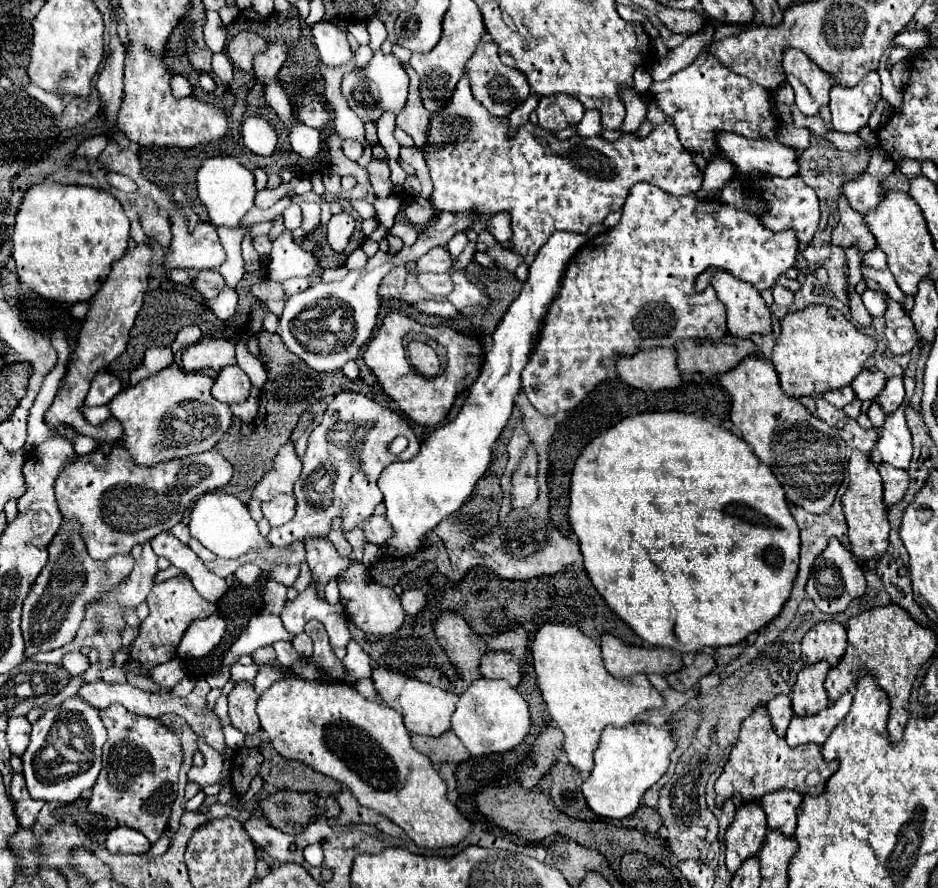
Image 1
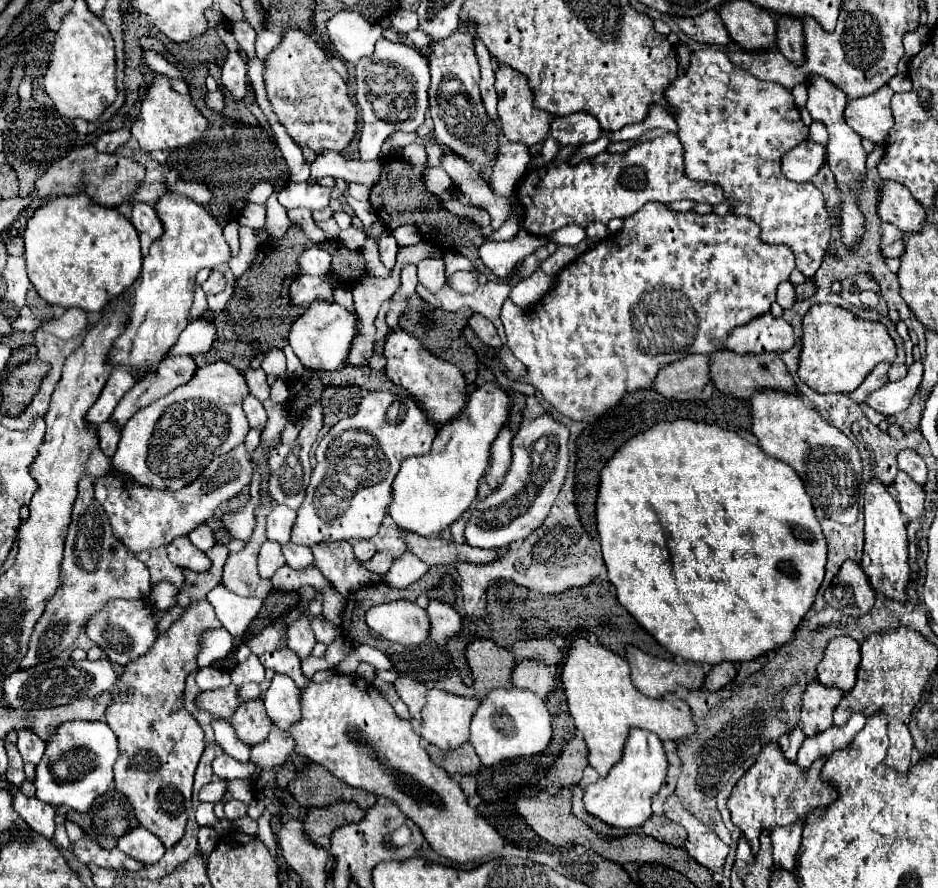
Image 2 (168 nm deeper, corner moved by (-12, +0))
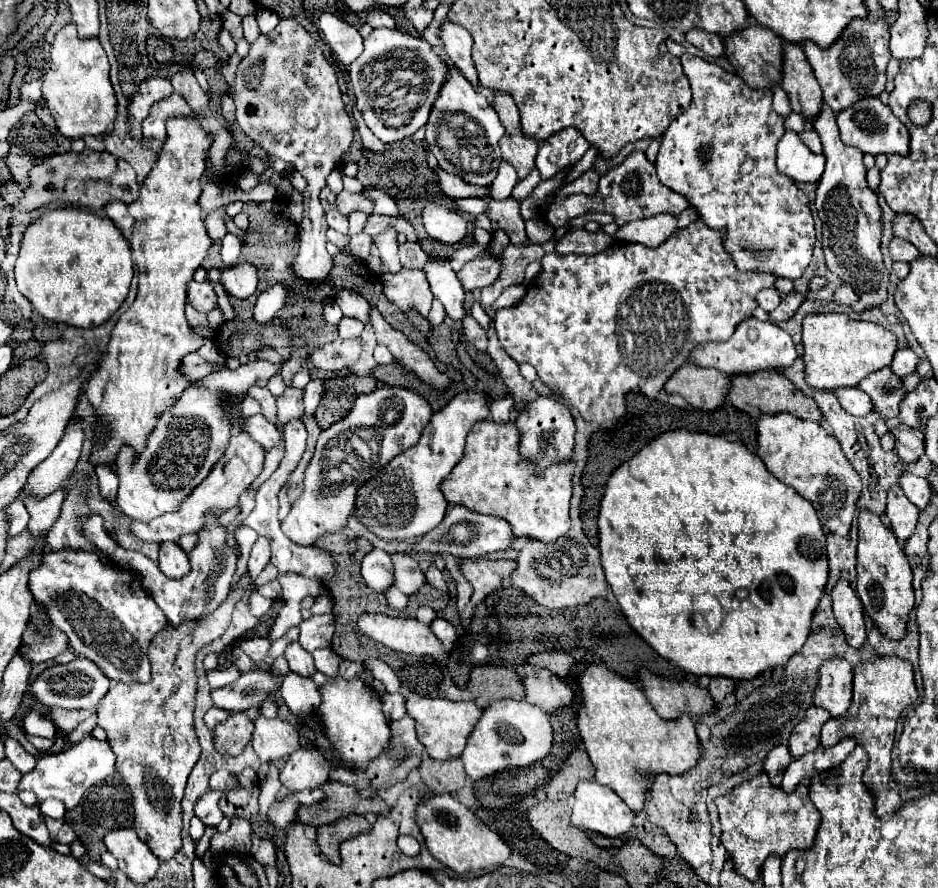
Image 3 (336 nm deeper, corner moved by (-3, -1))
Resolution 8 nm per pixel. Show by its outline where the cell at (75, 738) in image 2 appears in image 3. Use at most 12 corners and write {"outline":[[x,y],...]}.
{"outline":[[85,736],[69,750],[41,758],[16,793],[67,810],[87,788],[115,772],[107,742]]}

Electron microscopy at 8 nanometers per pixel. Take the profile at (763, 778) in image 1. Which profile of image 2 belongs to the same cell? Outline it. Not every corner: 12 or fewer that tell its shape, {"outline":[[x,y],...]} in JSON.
{"outline":[[766,743],[734,785],[728,809],[758,851],[762,829],[838,799],[808,769]]}

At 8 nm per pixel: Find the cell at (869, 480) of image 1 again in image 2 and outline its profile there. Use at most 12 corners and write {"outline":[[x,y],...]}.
{"outline":[[876,477],[864,489],[864,557],[876,591],[906,601],[906,521]]}

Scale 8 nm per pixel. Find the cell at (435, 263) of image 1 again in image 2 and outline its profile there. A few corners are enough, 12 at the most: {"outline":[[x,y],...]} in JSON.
{"outline":[[442,259],[418,263],[418,281],[436,293],[446,283]]}

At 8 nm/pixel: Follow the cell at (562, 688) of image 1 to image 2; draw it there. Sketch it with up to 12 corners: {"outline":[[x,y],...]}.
{"outline":[[572,641],[560,681],[604,777],[630,727],[692,735],[686,701],[642,695],[620,655]]}

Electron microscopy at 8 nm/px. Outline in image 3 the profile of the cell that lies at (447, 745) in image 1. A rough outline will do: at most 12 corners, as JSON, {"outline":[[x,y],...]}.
{"outline":[[423,758],[421,780],[435,794],[465,786],[461,758]]}

